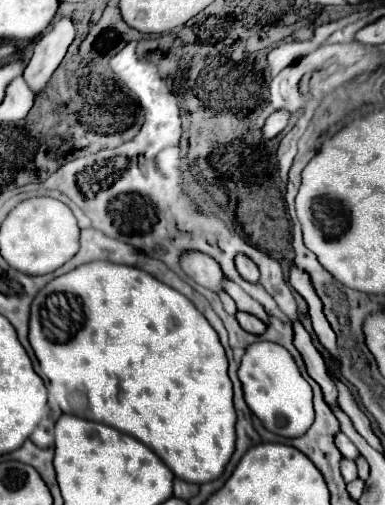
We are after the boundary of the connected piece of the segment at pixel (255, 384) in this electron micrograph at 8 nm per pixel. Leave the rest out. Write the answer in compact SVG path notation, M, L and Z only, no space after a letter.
M257 342L245 350L239 366L239 380L249 410L263 422L263 426L279 436L297 438L313 424L313 392L309 382L301 376L293 356L279 344Z

